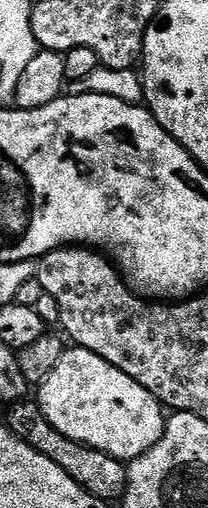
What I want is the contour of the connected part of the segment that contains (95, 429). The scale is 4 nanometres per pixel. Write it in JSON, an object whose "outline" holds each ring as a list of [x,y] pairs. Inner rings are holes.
{"outline":[[[77,345],[63,350],[56,369],[52,369],[52,373],[48,373],[48,377],[44,377],[44,381],[37,384],[36,391],[38,391],[38,395],[36,394],[38,407],[52,425],[52,429],[60,429],[64,437],[88,445],[92,449],[100,449],[123,461],[148,453],[148,449],[152,449],[152,445],[160,441],[166,428],[167,416],[155,395],[148,393],[148,389],[144,389],[136,381],[132,381],[128,373],[104,361],[104,357]]]}

